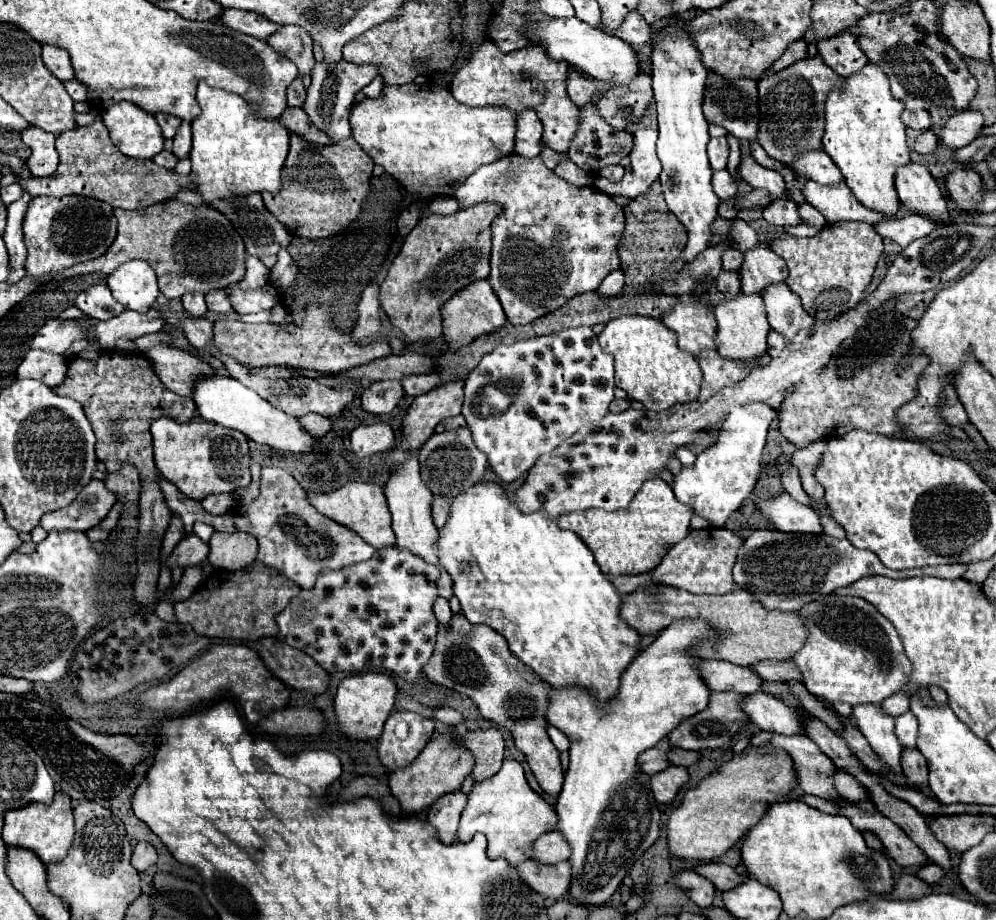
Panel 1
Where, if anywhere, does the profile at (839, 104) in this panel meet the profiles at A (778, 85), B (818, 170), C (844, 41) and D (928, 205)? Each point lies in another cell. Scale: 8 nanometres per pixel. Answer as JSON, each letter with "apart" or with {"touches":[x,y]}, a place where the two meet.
{"A":{"touches":[824,111]},"B":{"touches":[835,164]},"C":{"touches":[857,71]},"D":{"touches":[894,181]}}

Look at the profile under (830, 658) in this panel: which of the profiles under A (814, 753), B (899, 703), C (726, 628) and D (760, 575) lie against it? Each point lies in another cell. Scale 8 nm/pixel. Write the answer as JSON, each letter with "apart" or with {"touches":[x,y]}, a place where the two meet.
{"A":"apart","B":{"touches":[895,693]},"C":{"touches":[807,635]},"D":{"touches":[816,600]}}

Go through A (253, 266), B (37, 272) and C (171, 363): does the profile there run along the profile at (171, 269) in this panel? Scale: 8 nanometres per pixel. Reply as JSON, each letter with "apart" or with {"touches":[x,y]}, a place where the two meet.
{"A":{"touches":[243,275]},"B":{"touches":[98,256]},"C":"apart"}

